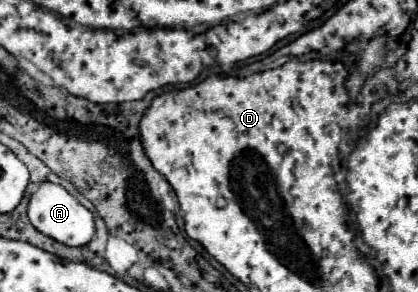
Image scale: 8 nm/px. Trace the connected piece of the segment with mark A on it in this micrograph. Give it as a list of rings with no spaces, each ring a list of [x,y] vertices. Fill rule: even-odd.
[[[42,182],[38,184],[36,192],[32,192],[28,202],[28,218],[36,230],[40,230],[44,236],[66,244],[66,246],[84,246],[94,236],[94,218],[88,208],[84,208],[70,192],[66,192],[60,184]]]

